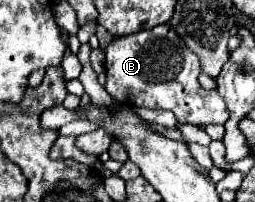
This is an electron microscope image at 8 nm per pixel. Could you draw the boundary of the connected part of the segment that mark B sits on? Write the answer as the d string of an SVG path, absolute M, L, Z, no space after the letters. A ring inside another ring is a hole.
M160 24L152 30L140 30L136 34L114 38L106 50L106 90L124 106L146 106L172 110L180 122L194 126L224 124L228 120L228 108L224 98L216 90L204 90L198 82L200 60L190 52L176 36L170 24Z

